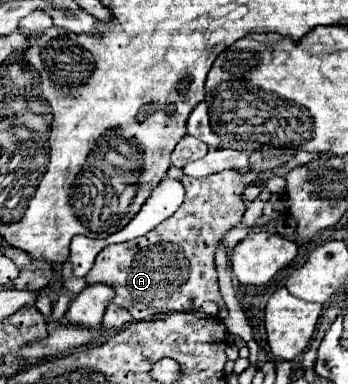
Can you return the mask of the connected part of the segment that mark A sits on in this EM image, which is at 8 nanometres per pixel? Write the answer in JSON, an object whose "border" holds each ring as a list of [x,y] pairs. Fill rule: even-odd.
{"border":[[[250,168],[246,172],[224,170],[202,180],[184,176],[184,204],[148,234],[100,250],[92,270],[86,276],[88,284],[110,284],[116,290],[114,302],[126,308],[134,320],[148,320],[152,316],[172,312],[194,312],[206,300],[220,308],[220,318],[226,318],[228,308],[220,306],[222,296],[218,290],[214,250],[218,240],[232,226],[236,226],[244,214],[244,188],[260,182],[264,182],[262,172]],[[204,214],[208,214],[208,220]]]}

